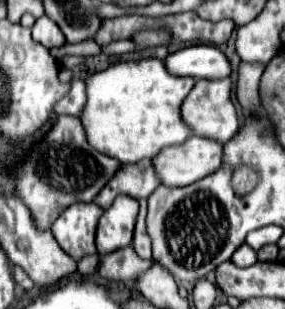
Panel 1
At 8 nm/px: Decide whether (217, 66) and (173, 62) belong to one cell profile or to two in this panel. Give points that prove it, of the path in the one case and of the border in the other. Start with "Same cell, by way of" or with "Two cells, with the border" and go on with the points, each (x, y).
Same cell, by way of (207, 69)

